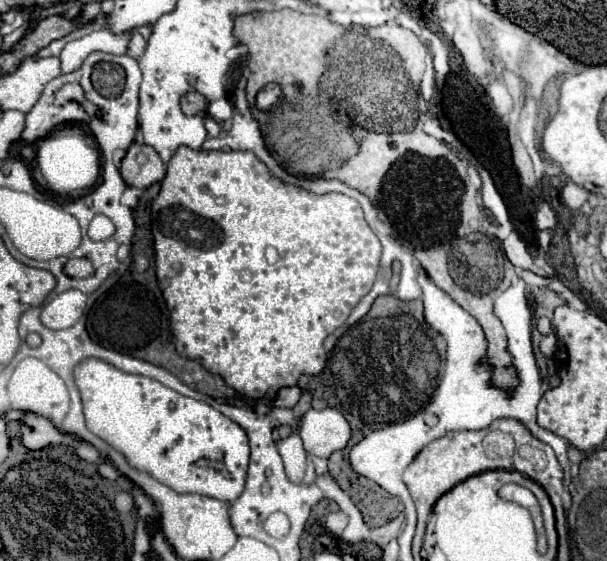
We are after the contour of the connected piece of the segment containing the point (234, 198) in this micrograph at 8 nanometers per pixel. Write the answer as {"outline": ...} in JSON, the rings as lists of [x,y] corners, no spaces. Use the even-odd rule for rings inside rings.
{"outline":[[[180,146],[172,160],[168,162],[168,172],[166,178],[162,180],[160,194],[152,202],[152,220],[156,226],[152,226],[152,236],[154,236],[154,252],[156,252],[156,277],[162,296],[166,300],[168,312],[170,312],[170,326],[174,334],[174,346],[178,354],[200,360],[202,366],[224,378],[224,382],[234,388],[238,394],[248,396],[248,398],[260,398],[260,396],[274,396],[278,388],[282,386],[292,386],[302,374],[320,374],[324,364],[326,364],[326,350],[322,346],[324,338],[340,328],[354,306],[360,302],[362,296],[366,296],[374,284],[376,270],[378,270],[378,260],[380,260],[380,240],[376,234],[368,228],[362,208],[354,198],[348,198],[344,194],[332,192],[332,194],[312,194],[300,186],[294,184],[284,184],[282,180],[274,178],[270,168],[256,158],[254,152],[242,152],[242,150],[218,150],[218,152],[208,152],[208,150],[192,150],[188,146]],[[218,198],[224,198],[224,204],[218,204]],[[266,246],[276,246],[280,260],[270,266],[264,260],[264,248]]]}

